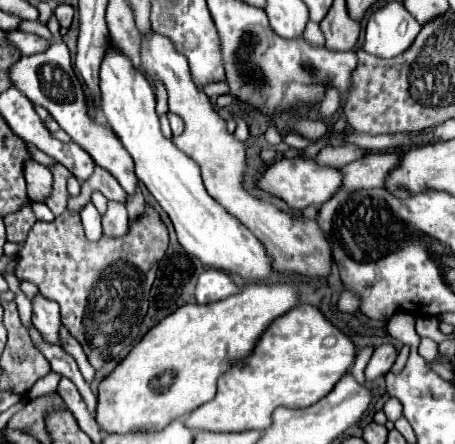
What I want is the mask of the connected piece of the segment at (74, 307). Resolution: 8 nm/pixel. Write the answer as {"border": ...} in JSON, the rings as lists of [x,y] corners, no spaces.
{"border":[[[146,204],[146,212],[138,220],[130,220],[128,234],[120,238],[108,238],[102,236],[96,242],[90,242],[84,234],[82,222],[78,214],[70,214],[68,210],[58,216],[54,222],[36,222],[32,230],[28,232],[28,238],[24,242],[24,248],[20,250],[20,262],[16,268],[16,276],[20,280],[30,280],[38,286],[40,294],[48,300],[58,302],[60,306],[60,318],[62,324],[70,330],[70,334],[84,346],[84,352],[90,360],[90,364],[100,370],[106,360],[110,360],[118,350],[118,354],[132,346],[138,338],[138,330],[142,324],[142,318],[148,310],[148,294],[152,288],[152,282],[156,278],[158,262],[168,250],[168,228],[160,220],[160,214]]]}

